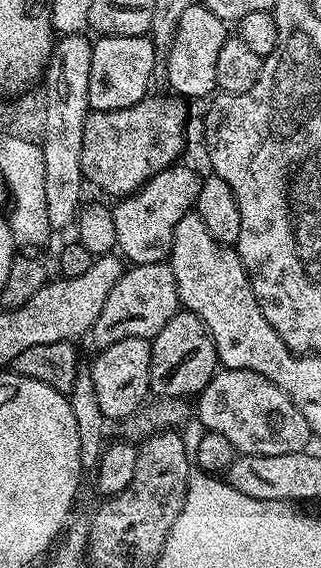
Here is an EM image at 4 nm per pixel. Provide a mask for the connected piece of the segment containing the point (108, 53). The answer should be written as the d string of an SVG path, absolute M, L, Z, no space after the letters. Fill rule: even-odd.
M147 35L137 37L96 38L91 45L93 65L89 65L89 101L91 111L116 111L132 107L134 103L148 98L151 74L155 71L157 48Z

